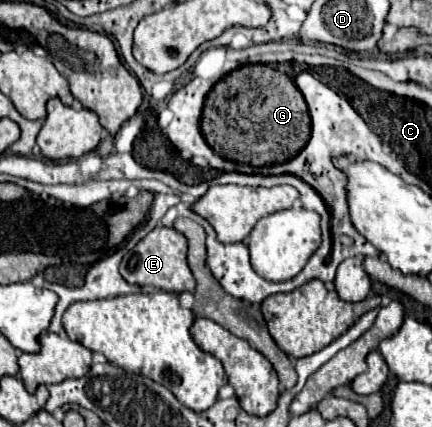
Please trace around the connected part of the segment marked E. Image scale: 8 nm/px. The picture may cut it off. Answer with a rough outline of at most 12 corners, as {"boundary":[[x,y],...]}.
{"boundary":[[155,227],[121,261],[135,285],[195,291],[187,237]]}

